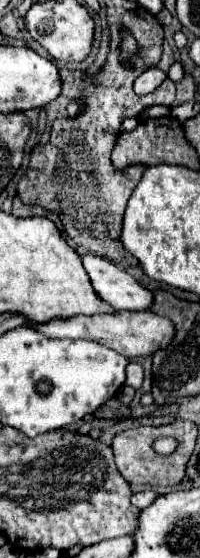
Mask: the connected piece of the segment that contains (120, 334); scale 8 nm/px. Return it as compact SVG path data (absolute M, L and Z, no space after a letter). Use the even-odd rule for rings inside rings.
M120 311L114 315L78 315L76 319L58 319L46 325L36 325L38 331L42 331L48 337L68 337L68 339L88 339L96 343L104 343L106 347L114 349L116 353L136 359L144 355L152 355L158 349L164 349L174 339L174 323L168 317L156 315L152 311Z

